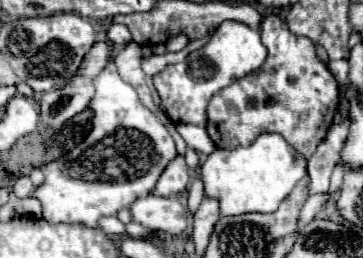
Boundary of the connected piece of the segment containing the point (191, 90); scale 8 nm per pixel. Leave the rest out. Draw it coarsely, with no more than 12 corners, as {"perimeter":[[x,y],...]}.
{"perimeter":[[223,22],[153,76],[173,124],[207,124],[213,94],[267,58],[259,29]]}

